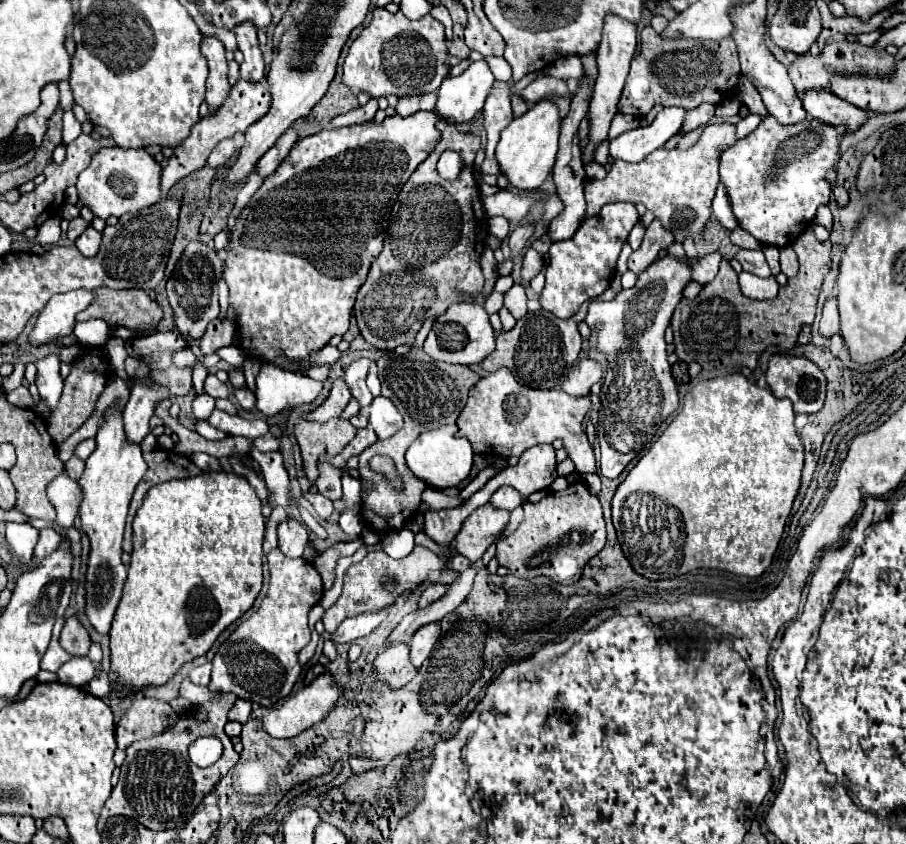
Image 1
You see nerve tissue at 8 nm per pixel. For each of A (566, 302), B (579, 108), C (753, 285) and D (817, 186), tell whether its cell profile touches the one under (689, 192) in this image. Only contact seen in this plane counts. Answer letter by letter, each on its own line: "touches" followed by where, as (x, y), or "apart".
A: touches (609, 203)
B: touches (584, 198)
C: apart
D: touches (719, 159)

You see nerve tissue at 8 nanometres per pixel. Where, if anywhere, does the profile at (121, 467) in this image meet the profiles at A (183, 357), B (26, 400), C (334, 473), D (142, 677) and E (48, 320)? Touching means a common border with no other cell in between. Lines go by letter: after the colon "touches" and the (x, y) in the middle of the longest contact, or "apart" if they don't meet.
A: apart
B: apart
C: apart
D: touches (119, 599)
E: apart

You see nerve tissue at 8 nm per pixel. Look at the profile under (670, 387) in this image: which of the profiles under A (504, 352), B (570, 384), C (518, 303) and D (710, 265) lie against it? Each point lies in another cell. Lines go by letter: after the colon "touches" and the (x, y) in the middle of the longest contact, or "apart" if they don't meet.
A: touches (587, 311)
B: touches (603, 367)
C: apart
D: touches (691, 270)

